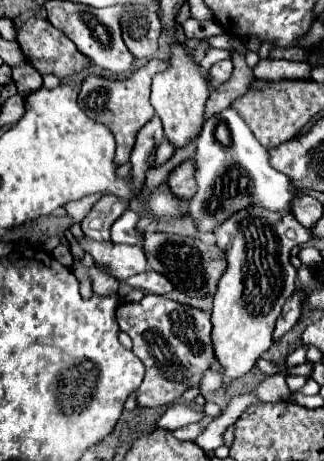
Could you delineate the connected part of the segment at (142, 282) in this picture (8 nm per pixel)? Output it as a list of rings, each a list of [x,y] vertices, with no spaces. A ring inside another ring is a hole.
[[[147,270],[143,274],[127,278],[127,284],[133,288],[141,288],[149,294],[169,294],[173,290],[171,282],[163,274],[153,272],[153,270]]]

